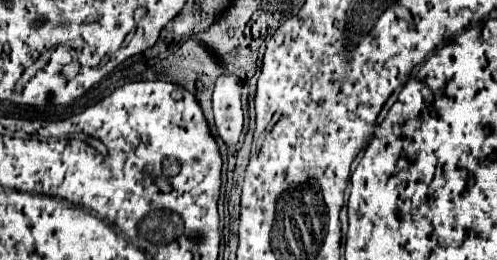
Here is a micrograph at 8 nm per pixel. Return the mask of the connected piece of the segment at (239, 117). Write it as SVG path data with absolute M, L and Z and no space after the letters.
M221 75L213 91L213 119L217 135L227 147L237 145L243 129L243 109L239 79L235 75Z

